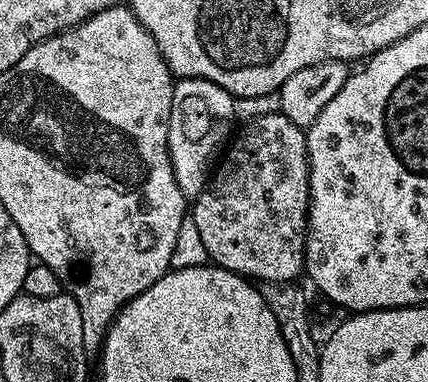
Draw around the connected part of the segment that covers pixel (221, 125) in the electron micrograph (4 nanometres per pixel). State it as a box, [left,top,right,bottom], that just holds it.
[169,78,236,196]

